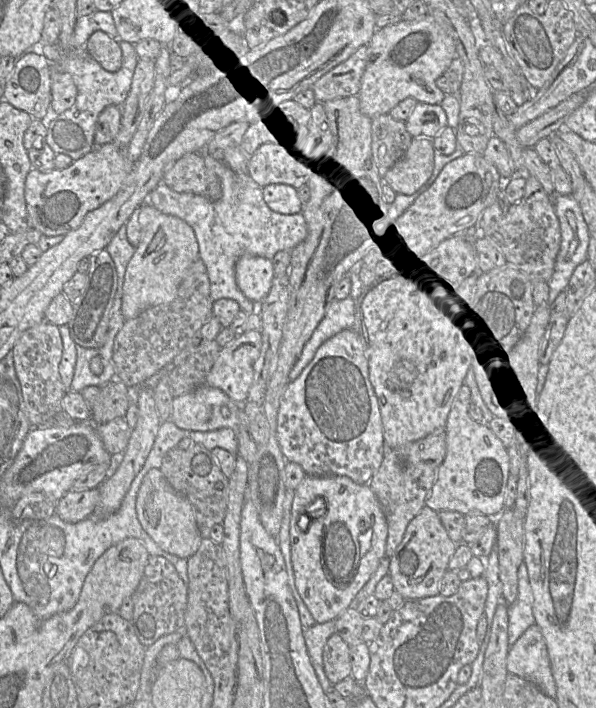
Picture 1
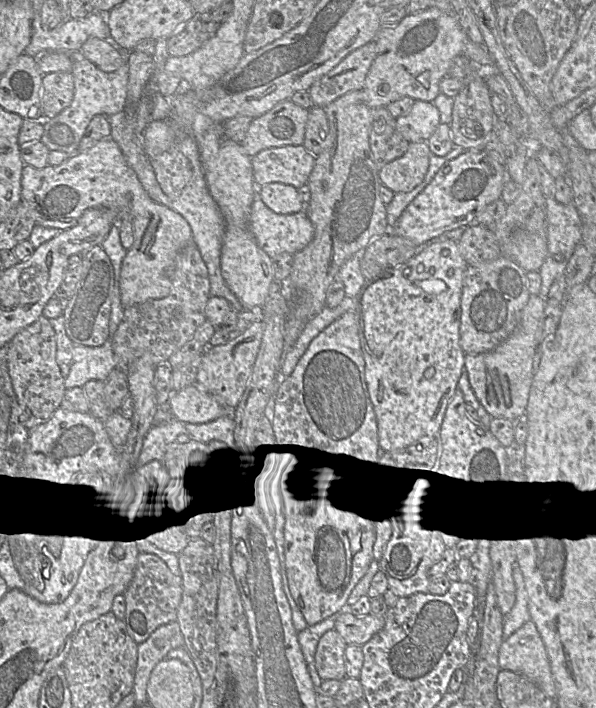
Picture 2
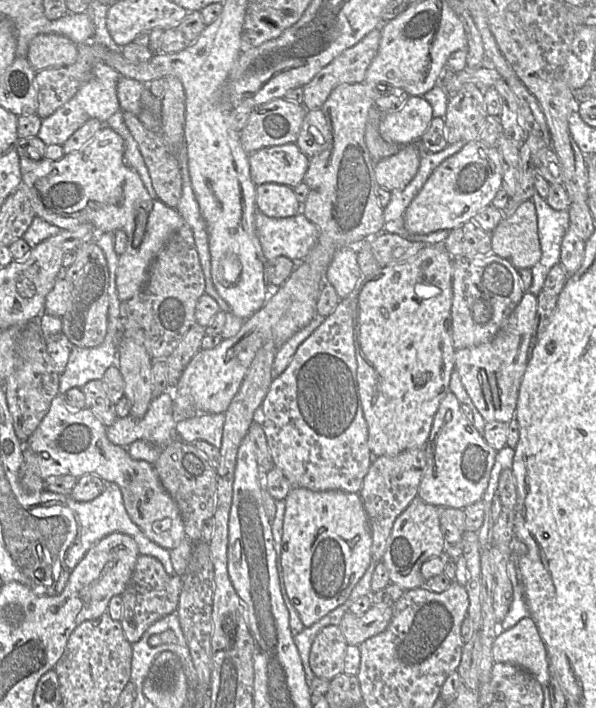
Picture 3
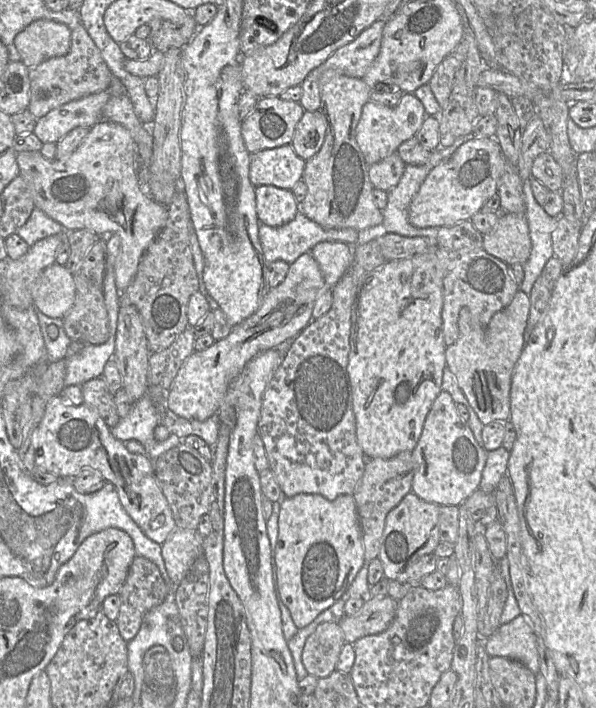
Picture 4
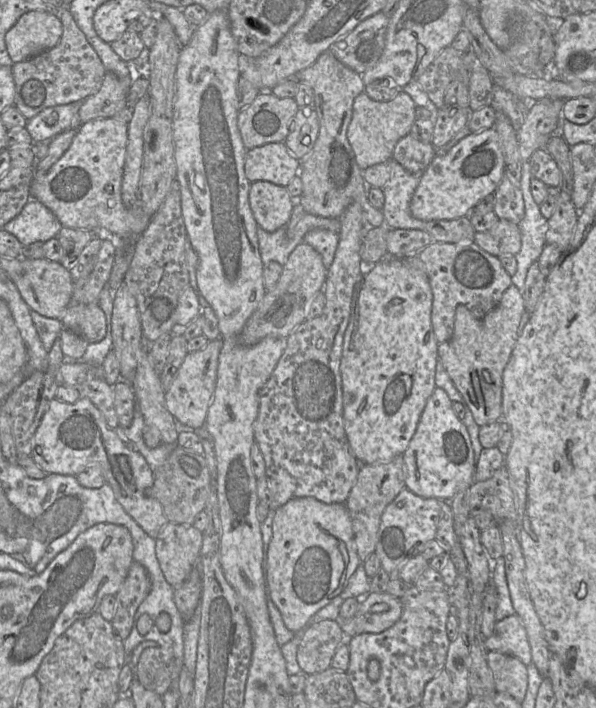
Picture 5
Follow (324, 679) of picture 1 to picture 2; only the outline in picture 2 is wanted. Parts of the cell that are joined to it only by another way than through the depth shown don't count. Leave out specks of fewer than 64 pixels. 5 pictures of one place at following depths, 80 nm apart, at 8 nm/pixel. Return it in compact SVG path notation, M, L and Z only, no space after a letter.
M338 614L331 615L319 623L308 626L297 634L297 639L307 663L311 679L316 688L319 688L322 682L315 667L315 652L317 644L326 631L334 629L337 616Z

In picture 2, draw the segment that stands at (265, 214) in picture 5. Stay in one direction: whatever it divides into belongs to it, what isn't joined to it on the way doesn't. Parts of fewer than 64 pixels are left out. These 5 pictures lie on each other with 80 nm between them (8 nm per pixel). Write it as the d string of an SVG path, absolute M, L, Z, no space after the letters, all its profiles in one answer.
M269 183L257 189L264 204L273 212L291 215L305 211L298 189L282 183Z

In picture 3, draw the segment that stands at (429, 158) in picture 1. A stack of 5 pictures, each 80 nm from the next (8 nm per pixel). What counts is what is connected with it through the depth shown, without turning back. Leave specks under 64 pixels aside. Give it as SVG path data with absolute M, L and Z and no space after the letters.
M417 143L401 146L396 154L375 163L377 183L388 191L404 189L415 177L421 156L421 146Z

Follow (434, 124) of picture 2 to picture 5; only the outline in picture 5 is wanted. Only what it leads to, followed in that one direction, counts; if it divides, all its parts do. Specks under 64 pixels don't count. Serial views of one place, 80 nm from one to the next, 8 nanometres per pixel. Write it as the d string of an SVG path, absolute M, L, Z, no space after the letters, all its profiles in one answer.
M401 90L394 99L387 102L375 101L371 99L366 92L362 92L354 99L353 115L347 130L347 138L361 170L364 171L373 165L392 158L397 142L411 132L412 125L416 120L416 106L411 96L403 90Z

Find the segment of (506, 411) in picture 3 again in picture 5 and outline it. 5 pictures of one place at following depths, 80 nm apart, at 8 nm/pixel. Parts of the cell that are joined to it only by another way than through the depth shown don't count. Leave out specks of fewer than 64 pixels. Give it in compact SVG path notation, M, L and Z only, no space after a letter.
M513 284L505 290L498 305L482 318L475 317L469 309L459 305L456 308L452 337L438 345L438 359L480 427L502 421L502 376L520 335L520 323L525 310L522 292Z

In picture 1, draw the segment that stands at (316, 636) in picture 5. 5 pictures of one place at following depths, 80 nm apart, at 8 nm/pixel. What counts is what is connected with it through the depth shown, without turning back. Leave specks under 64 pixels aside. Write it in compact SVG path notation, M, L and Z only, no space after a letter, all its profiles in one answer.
M333 633L324 645L323 665L332 684L351 676L350 646L337 633Z

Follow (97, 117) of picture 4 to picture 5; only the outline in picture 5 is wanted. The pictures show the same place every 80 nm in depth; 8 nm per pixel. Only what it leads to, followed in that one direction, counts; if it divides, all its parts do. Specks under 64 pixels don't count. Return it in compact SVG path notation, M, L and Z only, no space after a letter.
M81 102L57 105L43 110L27 121L26 129L33 142L50 142L59 134L72 129L79 129L79 109Z

